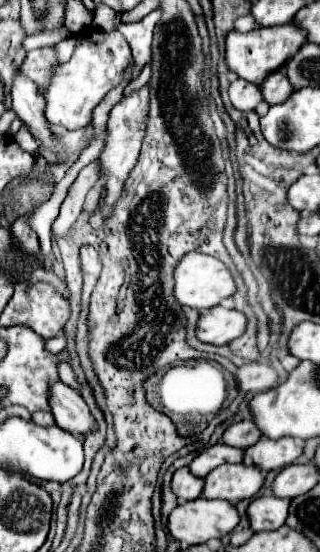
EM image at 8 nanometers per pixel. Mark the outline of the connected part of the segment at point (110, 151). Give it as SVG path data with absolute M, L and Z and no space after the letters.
M148 86L134 90L130 96L124 96L110 112L108 118L108 140L106 146L100 154L100 166L102 170L108 172L108 178L102 180L102 198L104 198L104 206L100 208L100 216L106 218L112 212L112 206L116 202L116 198L122 192L122 184L124 178L128 178L130 170L136 166L138 162L138 154L140 154L140 146L142 146L142 138L146 134L146 120L148 120L148 104L150 104L150 92Z

